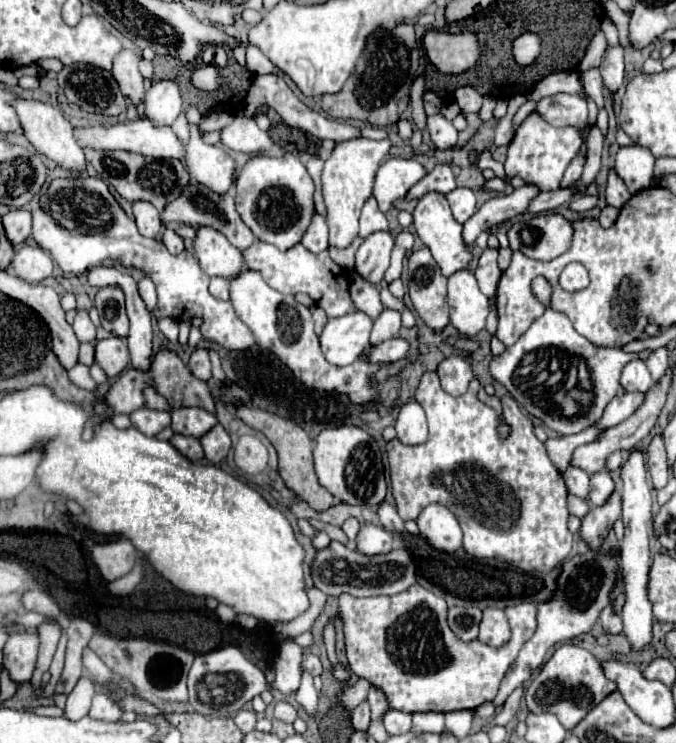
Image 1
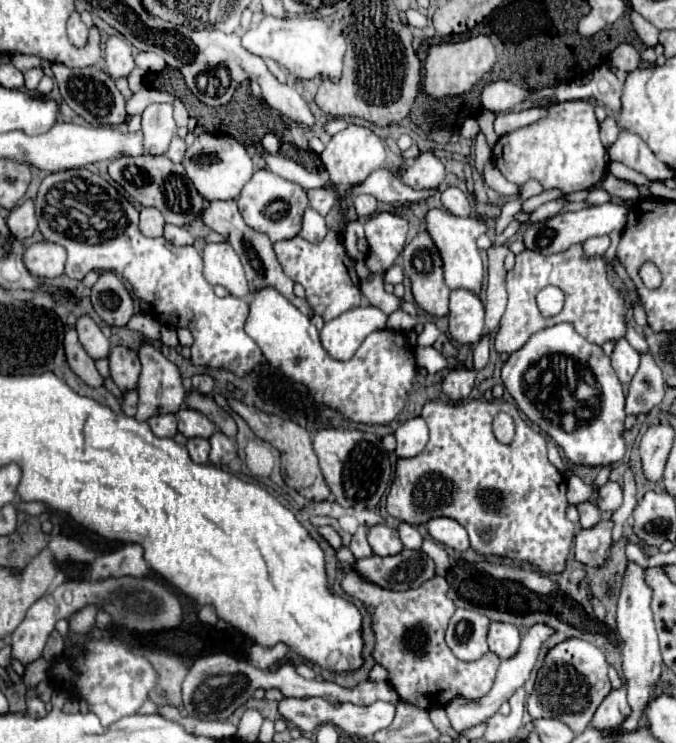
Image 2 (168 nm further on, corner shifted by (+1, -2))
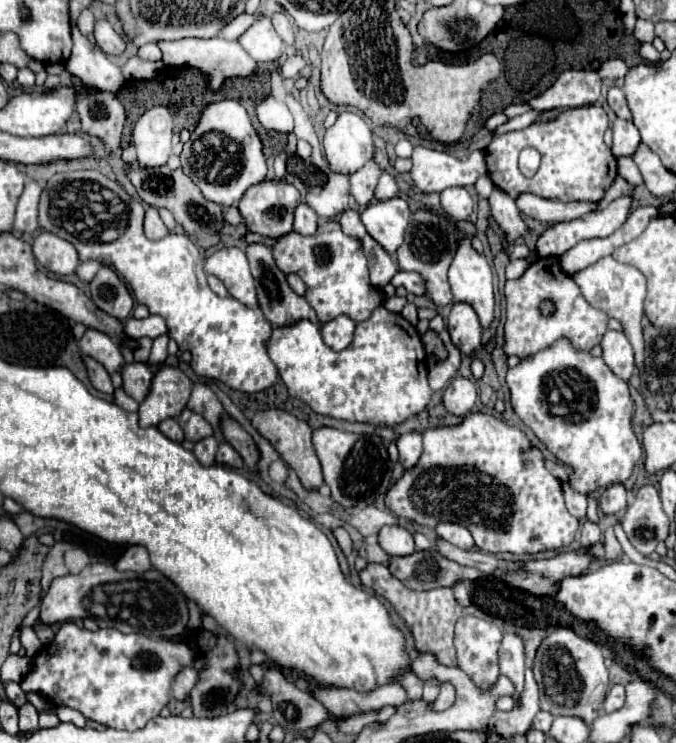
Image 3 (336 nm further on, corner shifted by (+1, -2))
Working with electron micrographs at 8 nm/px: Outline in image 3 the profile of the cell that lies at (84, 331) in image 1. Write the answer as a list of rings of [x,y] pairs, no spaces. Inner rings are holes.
[[[88,328],[84,332],[84,336],[80,340],[80,350],[82,350],[82,354],[98,360],[108,372],[116,372],[124,364],[120,348],[114,344],[114,340],[94,328]]]

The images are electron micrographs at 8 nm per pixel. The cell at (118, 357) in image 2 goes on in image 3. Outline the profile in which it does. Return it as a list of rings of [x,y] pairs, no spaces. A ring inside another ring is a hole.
[[[130,362],[130,364],[122,366],[120,374],[122,374],[124,392],[128,396],[132,396],[136,402],[142,402],[150,390],[150,380],[154,376],[150,366],[142,364],[142,362]]]

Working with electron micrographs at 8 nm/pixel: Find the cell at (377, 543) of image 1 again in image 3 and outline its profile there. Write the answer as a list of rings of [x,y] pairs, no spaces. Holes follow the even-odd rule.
[[[384,526],[378,534],[378,544],[390,556],[408,556],[416,550],[412,534],[402,526]]]

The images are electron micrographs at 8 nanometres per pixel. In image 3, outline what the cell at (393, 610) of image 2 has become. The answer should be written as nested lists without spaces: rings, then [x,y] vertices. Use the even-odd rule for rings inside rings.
[[[368,564],[364,570],[360,570],[360,582],[374,590],[376,596],[382,596],[390,602],[390,606],[396,610],[396,614],[404,620],[406,628],[412,632],[416,650],[418,652],[428,652],[434,654],[436,660],[444,666],[456,666],[456,650],[452,644],[454,636],[454,624],[462,616],[462,606],[454,598],[452,588],[434,588],[426,592],[416,592],[408,590],[398,578],[394,578],[384,564]]]

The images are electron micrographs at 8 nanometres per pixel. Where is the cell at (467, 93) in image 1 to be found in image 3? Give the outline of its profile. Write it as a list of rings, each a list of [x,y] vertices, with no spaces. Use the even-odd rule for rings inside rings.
[[[566,70],[562,76],[534,100],[528,100],[532,110],[560,110],[594,104],[600,96],[600,76],[594,70]]]

